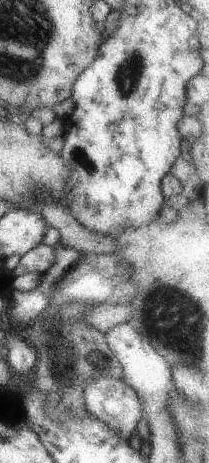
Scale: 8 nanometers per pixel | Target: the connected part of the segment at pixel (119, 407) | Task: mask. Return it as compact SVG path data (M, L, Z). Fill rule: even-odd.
M95 378L85 385L83 398L88 413L127 442L137 430L138 421L145 417L143 403L135 389L122 379Z

